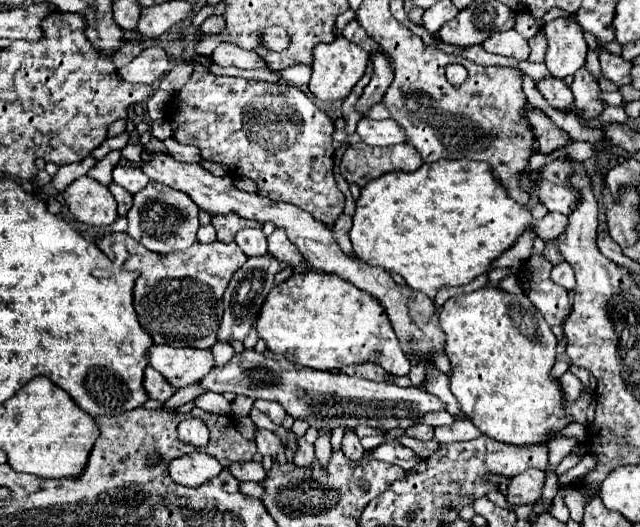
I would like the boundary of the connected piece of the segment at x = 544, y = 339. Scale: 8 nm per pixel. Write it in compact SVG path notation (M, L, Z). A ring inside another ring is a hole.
M480 288L472 294L456 294L440 310L440 328L448 336L446 354L454 372L450 376L452 394L458 398L462 412L474 422L476 428L480 428L482 434L504 444L530 446L548 442L552 434L560 432L572 422L578 422L586 428L592 424L596 408L594 396L584 394L566 404L558 380L550 376L550 370L556 362L558 340L526 296L514 296L498 288Z

